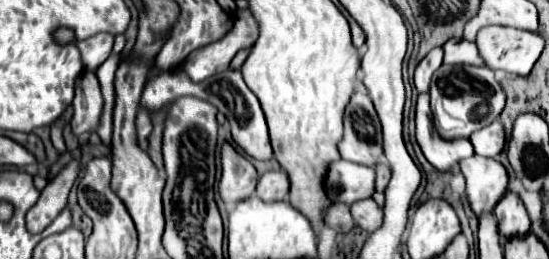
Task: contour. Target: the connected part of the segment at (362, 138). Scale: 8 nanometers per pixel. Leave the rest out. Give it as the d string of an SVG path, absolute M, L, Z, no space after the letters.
M361 82L345 108L343 138L337 148L343 160L365 166L375 166L383 158L379 118Z

